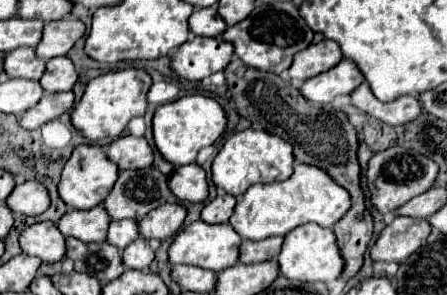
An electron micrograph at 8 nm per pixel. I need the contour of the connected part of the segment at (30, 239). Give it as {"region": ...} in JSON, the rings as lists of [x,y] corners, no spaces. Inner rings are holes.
{"region":[[[51,221],[35,223],[19,235],[23,255],[39,257],[43,263],[55,263],[65,257],[65,237]]]}

